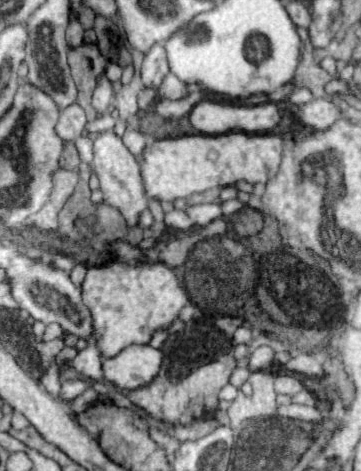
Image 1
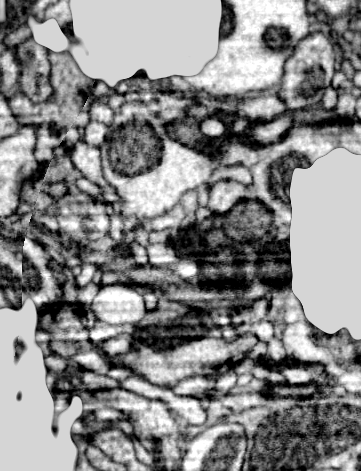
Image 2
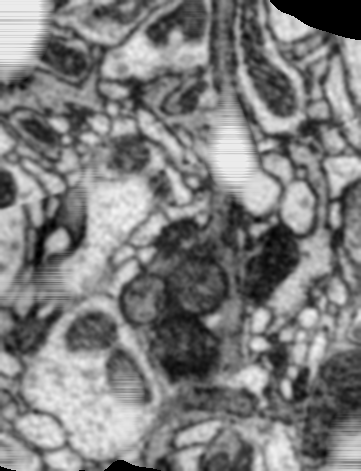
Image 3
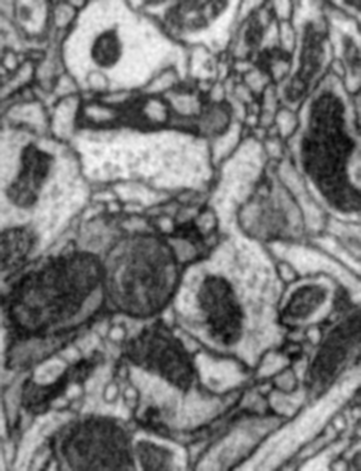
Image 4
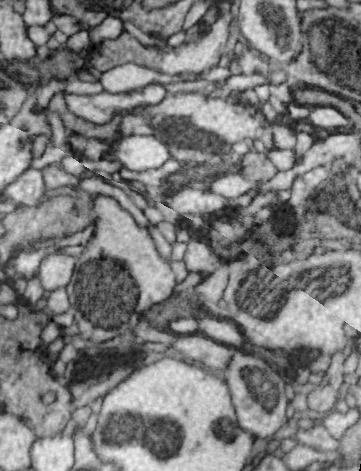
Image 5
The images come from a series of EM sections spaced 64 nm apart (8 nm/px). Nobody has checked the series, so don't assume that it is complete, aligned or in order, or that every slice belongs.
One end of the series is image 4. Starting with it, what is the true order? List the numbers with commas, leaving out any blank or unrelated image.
4, 1, 3, 2, 5

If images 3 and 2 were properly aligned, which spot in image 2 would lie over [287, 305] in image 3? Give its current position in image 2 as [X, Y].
[220, 358]

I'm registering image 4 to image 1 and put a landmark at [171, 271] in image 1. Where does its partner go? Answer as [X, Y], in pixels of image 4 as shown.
[189, 271]

